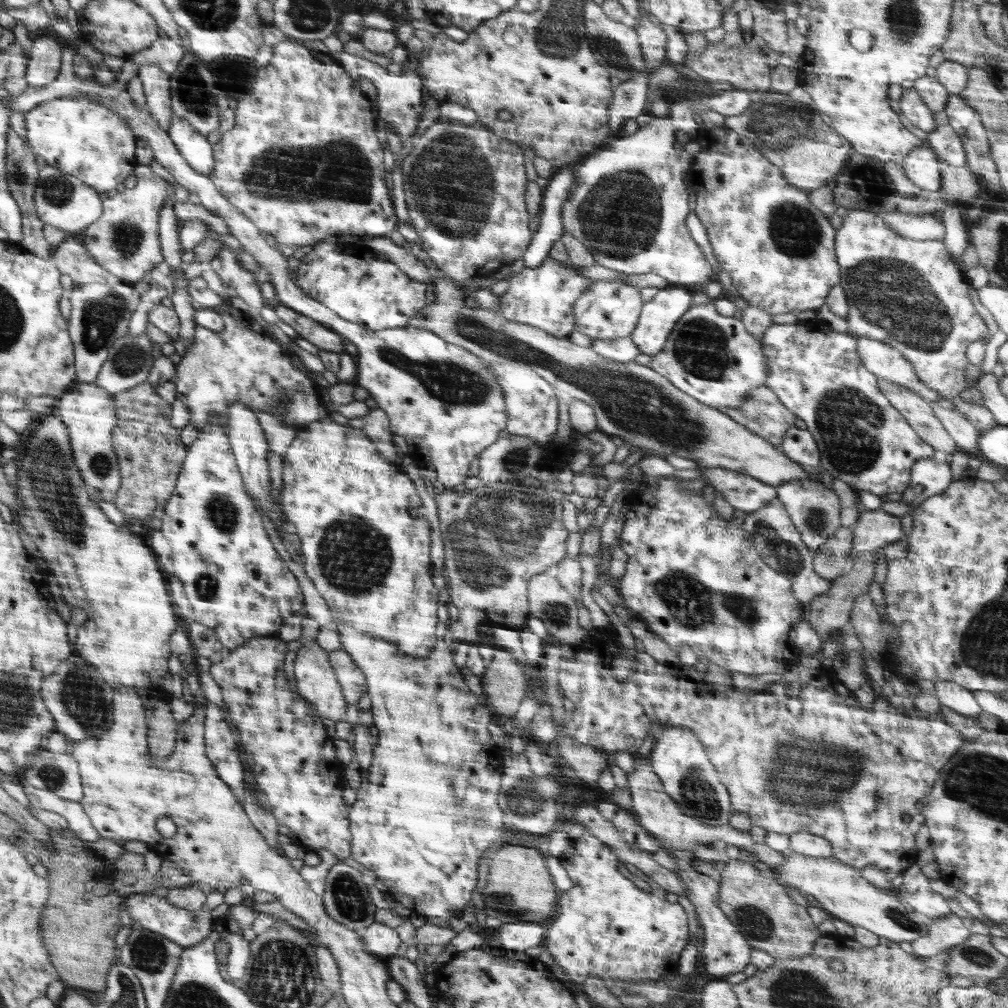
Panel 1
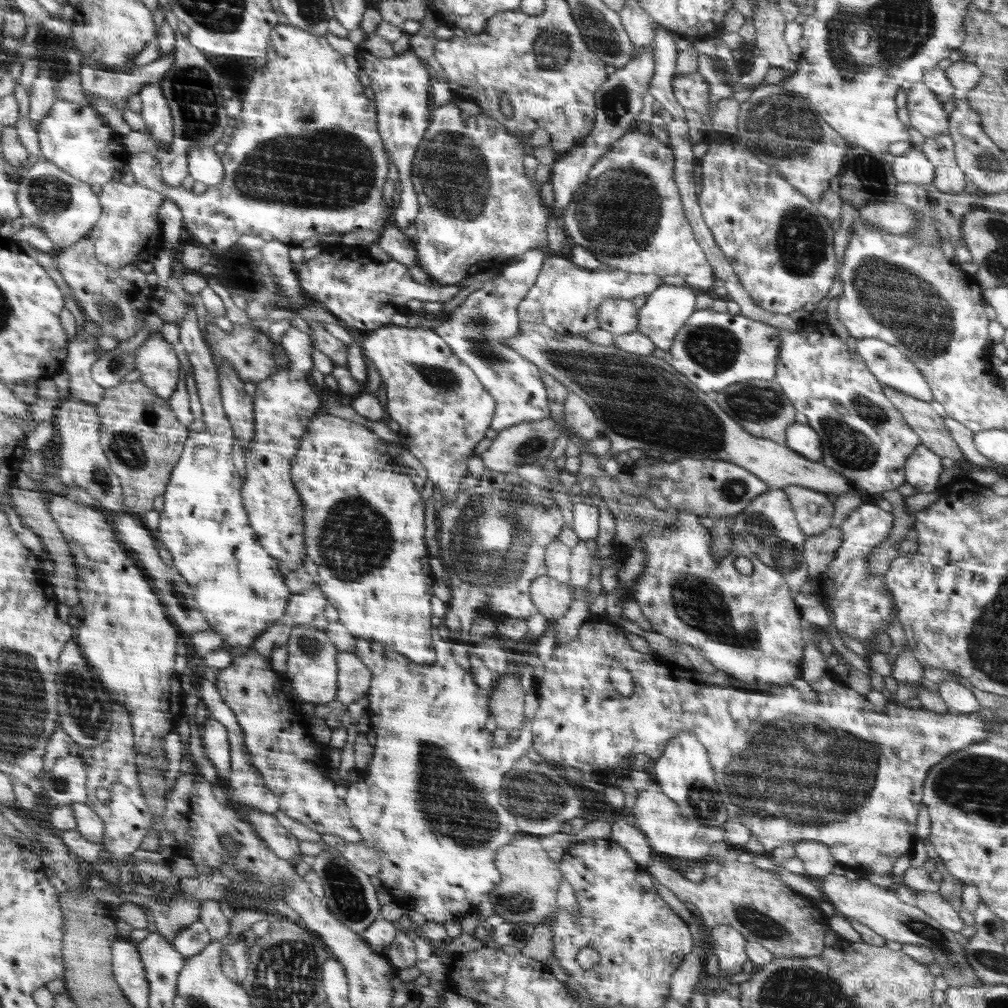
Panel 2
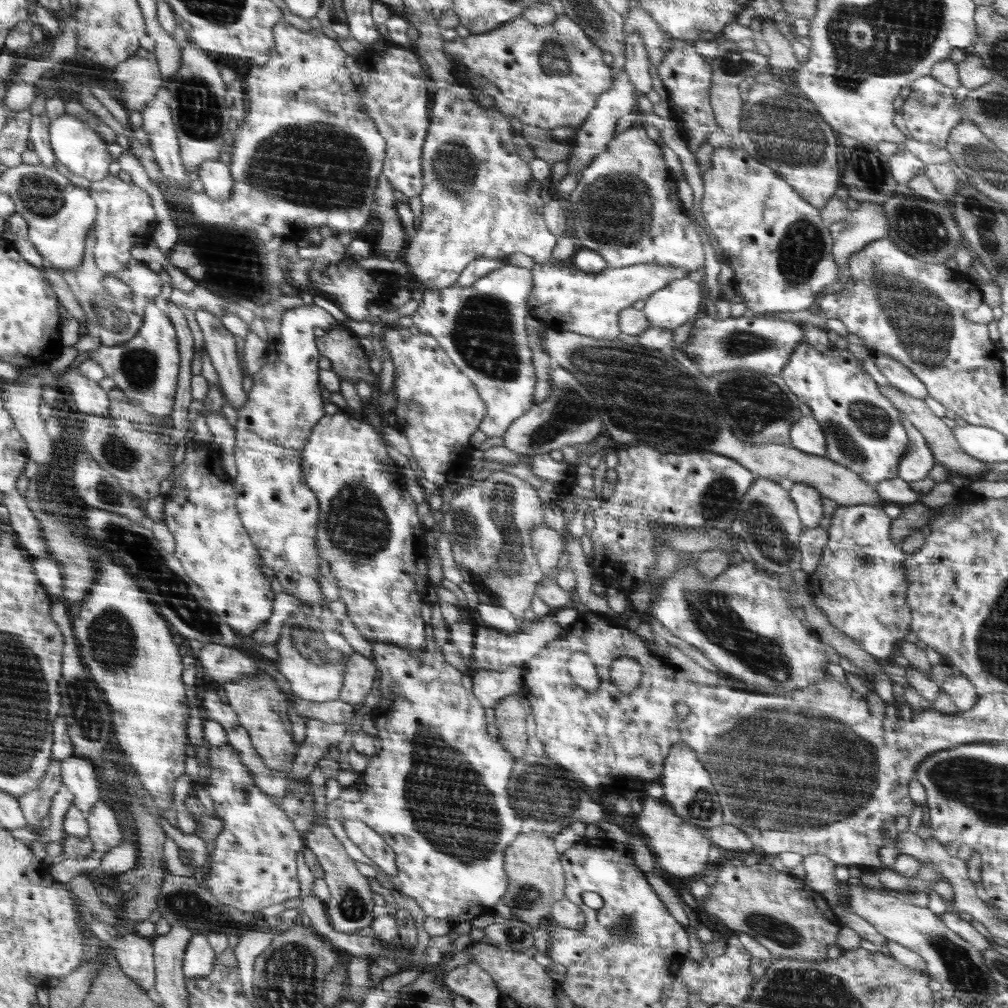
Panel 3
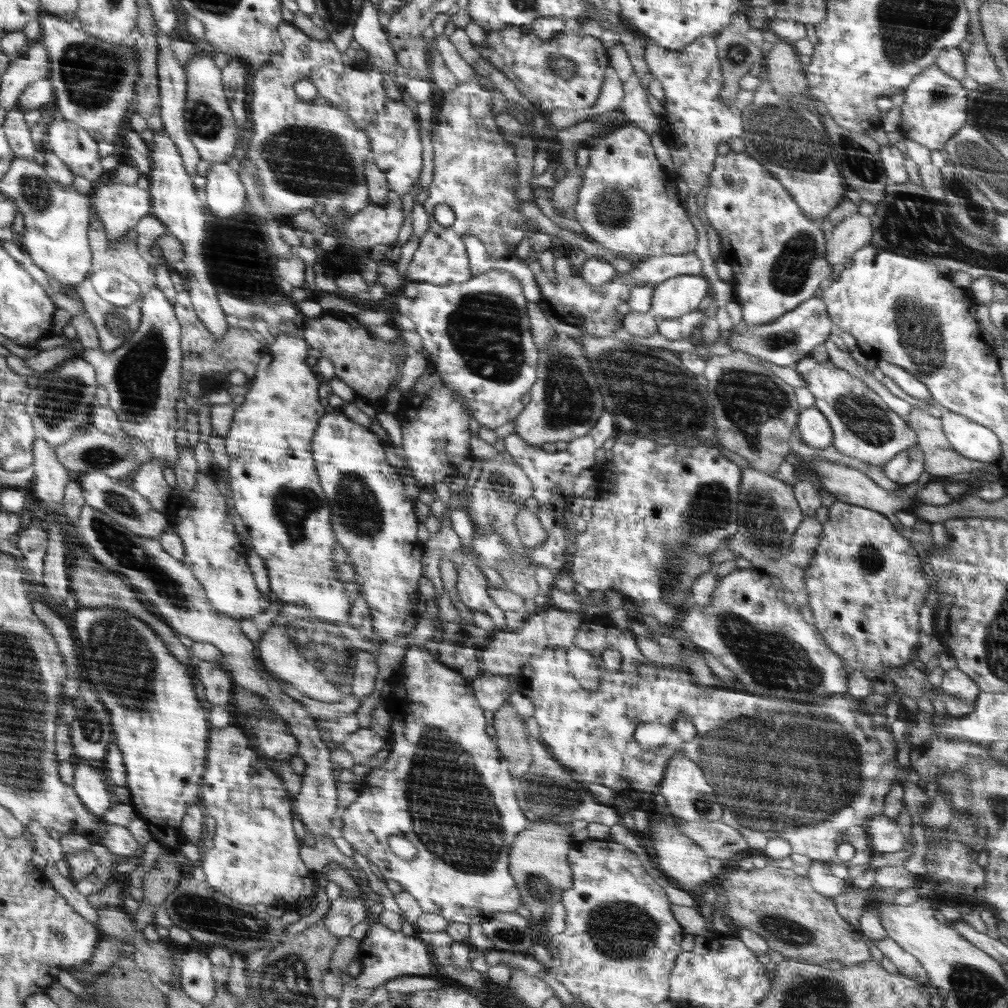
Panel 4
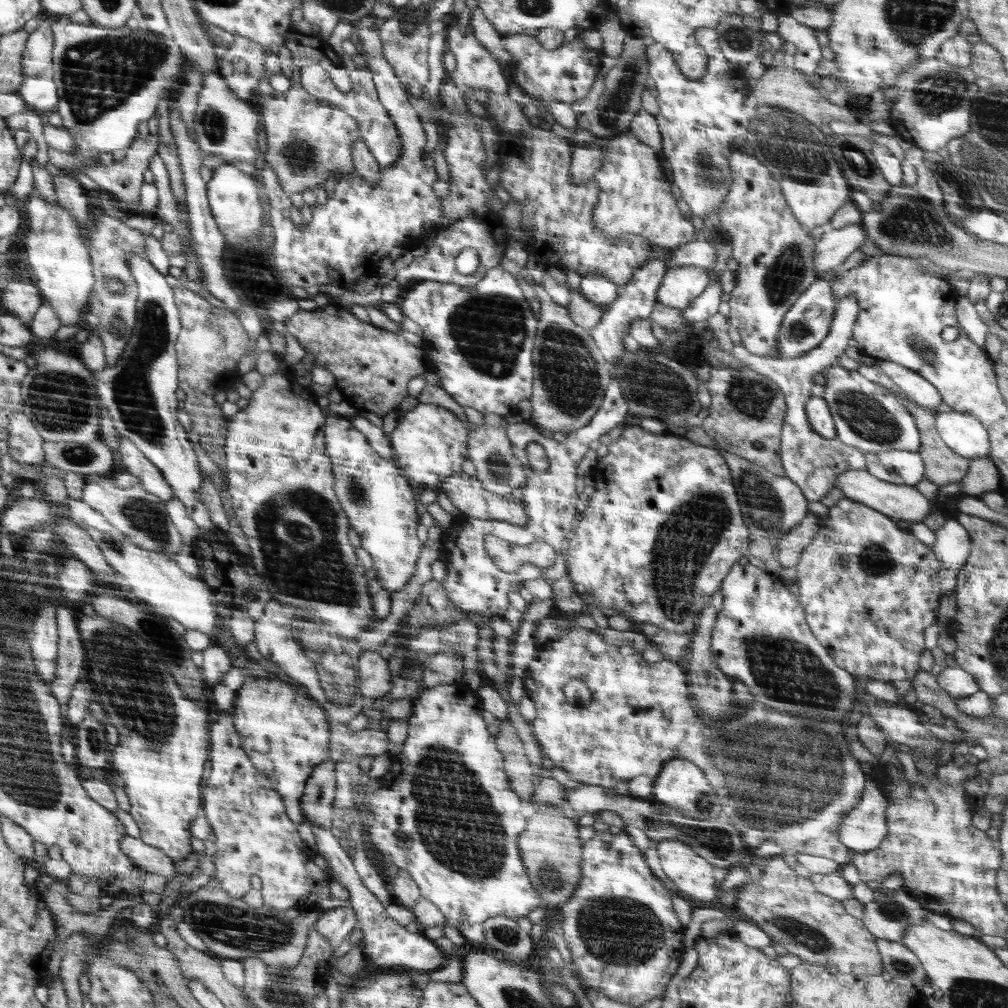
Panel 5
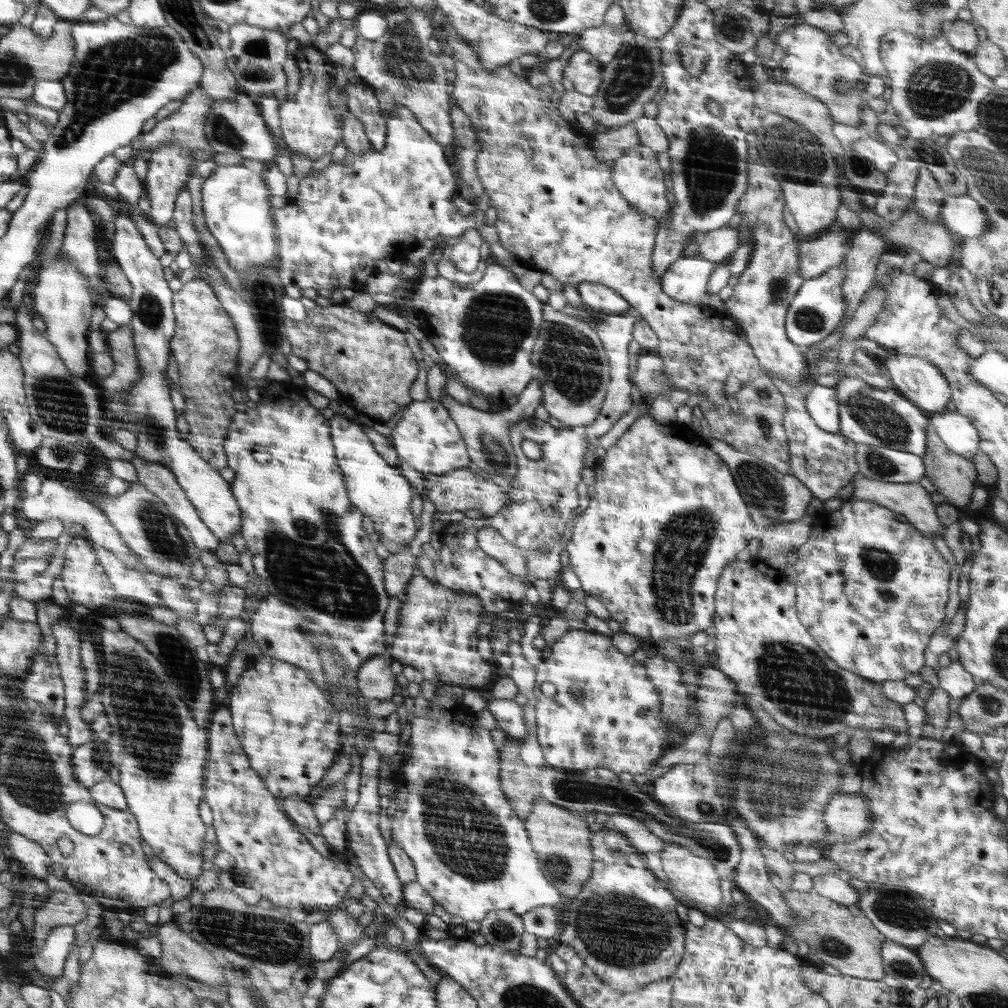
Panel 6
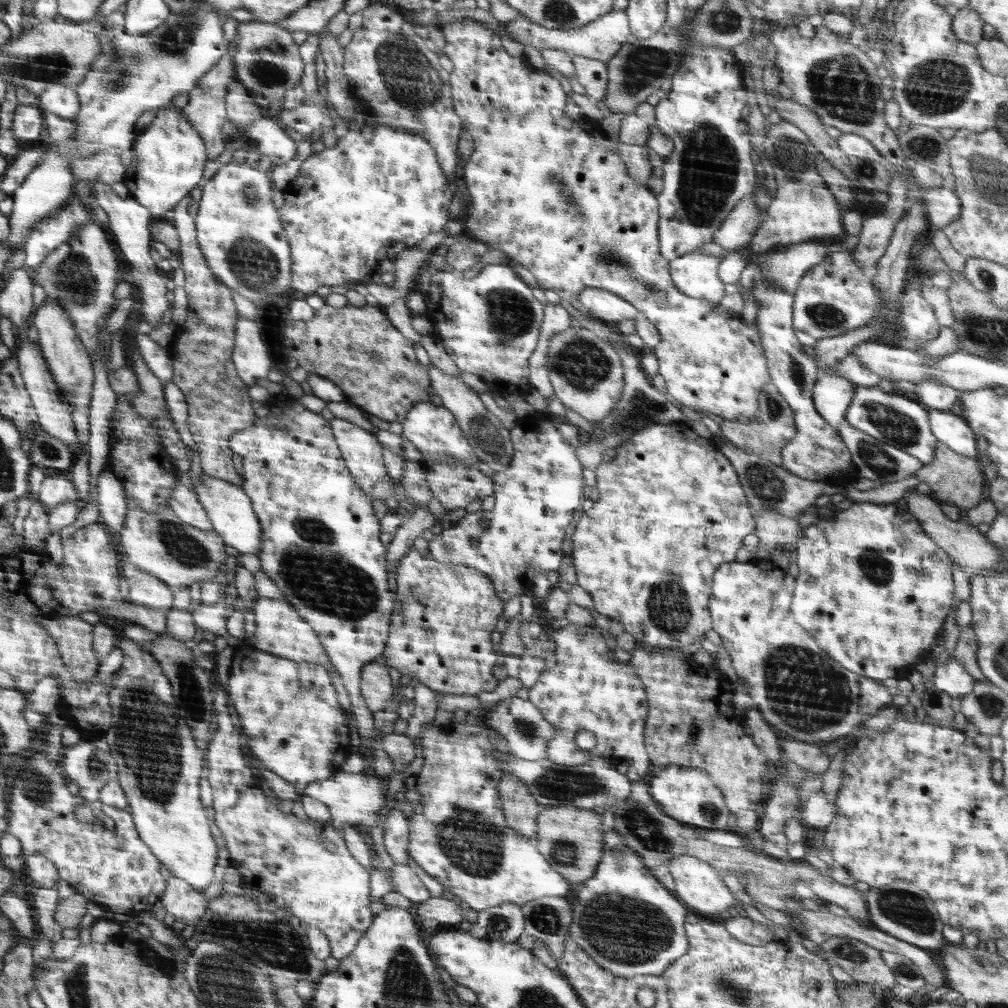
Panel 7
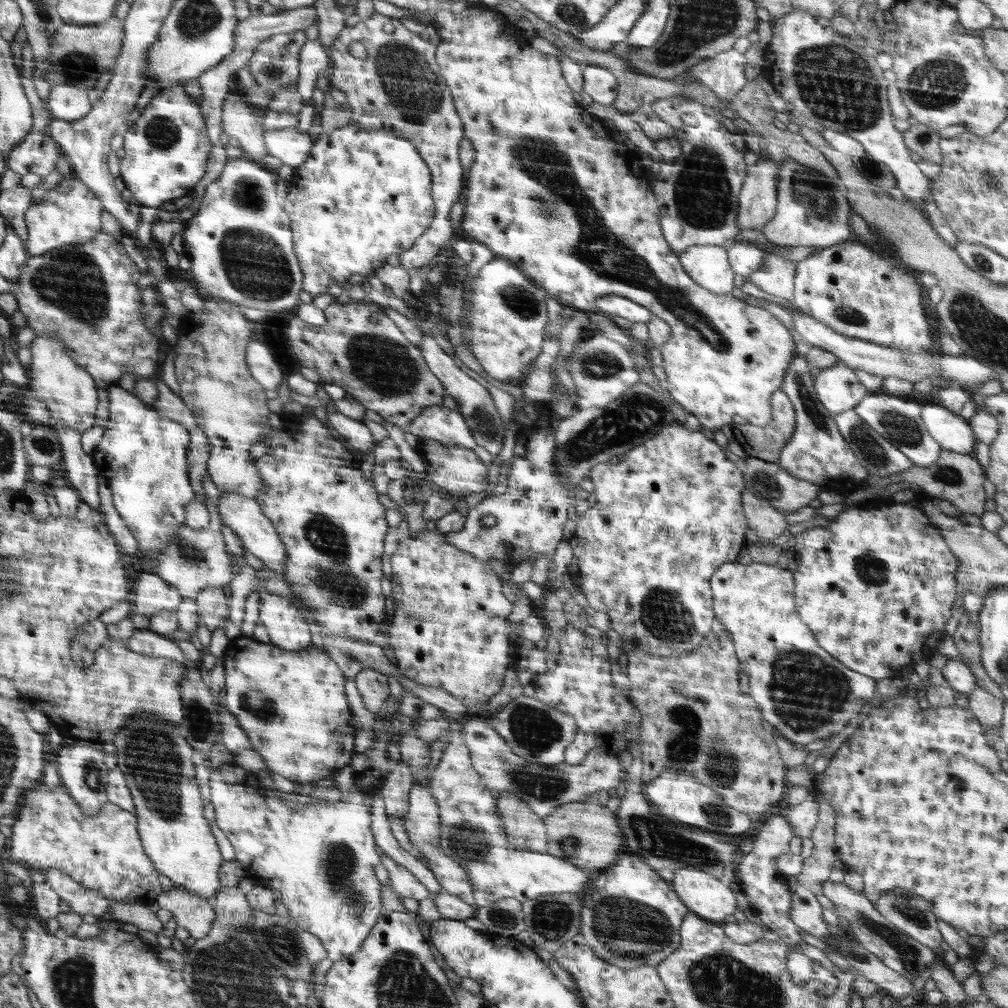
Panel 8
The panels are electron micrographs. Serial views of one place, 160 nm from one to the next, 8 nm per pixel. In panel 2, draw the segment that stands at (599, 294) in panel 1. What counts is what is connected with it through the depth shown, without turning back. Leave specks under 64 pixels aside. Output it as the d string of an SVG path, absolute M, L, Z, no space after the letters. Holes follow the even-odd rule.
M612 298L600 304L597 320L599 329L613 336L630 334L637 331L639 309L630 300Z

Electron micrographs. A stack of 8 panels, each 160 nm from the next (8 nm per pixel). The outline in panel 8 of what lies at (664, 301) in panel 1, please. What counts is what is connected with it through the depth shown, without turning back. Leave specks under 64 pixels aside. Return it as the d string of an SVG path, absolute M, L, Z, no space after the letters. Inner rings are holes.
M696 245L691 246L684 252L677 253L680 264L684 272L688 273L690 279L694 279L696 284L702 289L706 289L716 295L729 294L734 286L734 272L728 263L727 250L723 245Z

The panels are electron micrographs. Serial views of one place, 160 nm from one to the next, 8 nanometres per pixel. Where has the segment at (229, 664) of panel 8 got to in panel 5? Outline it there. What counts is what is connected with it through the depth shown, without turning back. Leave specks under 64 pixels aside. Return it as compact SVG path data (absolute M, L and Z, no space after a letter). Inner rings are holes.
M248 676L237 690L234 722L241 738L241 746L253 762L290 802L290 818L298 825L304 822L300 798L312 770L330 760L330 717L323 706L316 702L305 687L294 689L281 679Z

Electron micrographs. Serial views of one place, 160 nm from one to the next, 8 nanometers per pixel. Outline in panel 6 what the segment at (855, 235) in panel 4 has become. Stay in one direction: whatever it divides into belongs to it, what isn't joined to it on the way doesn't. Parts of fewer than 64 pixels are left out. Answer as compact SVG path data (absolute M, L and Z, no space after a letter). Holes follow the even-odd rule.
M827 231L809 239L801 239L798 272L802 278L809 280L839 266L848 254L851 239L850 234L841 231Z

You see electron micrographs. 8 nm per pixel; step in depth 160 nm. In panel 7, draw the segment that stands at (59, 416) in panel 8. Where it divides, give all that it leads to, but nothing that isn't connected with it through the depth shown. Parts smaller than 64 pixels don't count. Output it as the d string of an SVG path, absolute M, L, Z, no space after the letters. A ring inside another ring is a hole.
M46 300L40 309L34 312L34 328L39 334L38 346L48 363L50 374L56 381L58 388L62 391L62 396L68 400L72 406L73 423L77 431L79 444L83 448L89 441L89 416L90 402L92 396L92 384L94 384L94 372L92 372L92 362L86 346L81 338L78 338L77 330L74 330L73 322L70 322L67 312L56 302L56 300Z

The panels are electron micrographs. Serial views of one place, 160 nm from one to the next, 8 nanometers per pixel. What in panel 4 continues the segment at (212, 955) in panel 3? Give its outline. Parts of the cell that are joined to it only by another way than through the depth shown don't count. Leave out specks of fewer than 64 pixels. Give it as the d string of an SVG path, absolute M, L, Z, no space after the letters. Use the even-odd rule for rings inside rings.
M185 950L180 957L179 979L182 990L196 1002L208 1004L215 995L214 965L206 953L200 950Z

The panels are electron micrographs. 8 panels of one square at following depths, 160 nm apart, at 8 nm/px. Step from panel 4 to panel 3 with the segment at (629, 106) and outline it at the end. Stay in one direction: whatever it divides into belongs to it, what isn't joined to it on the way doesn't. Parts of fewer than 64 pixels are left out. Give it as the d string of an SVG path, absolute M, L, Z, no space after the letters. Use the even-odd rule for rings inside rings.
M636 32L625 37L625 71L640 94L652 90L650 62L643 38Z

